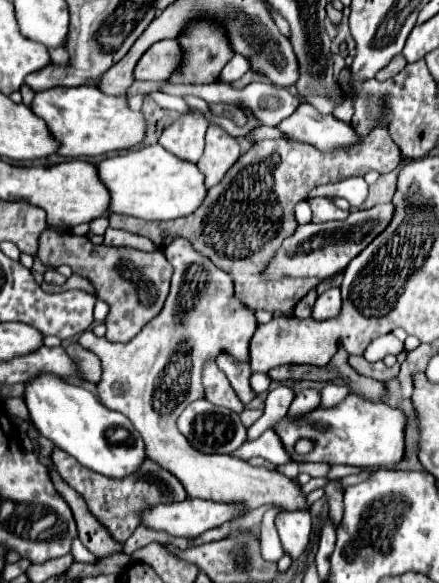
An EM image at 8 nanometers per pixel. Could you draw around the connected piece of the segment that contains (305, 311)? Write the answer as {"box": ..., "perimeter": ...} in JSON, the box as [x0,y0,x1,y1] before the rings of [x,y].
{"box":[294,291,316,319],"perimeter":[[[310,291],[308,295],[304,295],[300,301],[298,301],[298,305],[294,307],[294,315],[296,317],[300,317],[300,319],[306,319],[306,317],[312,317],[312,307],[314,307],[314,303],[316,303],[316,291]]]}

